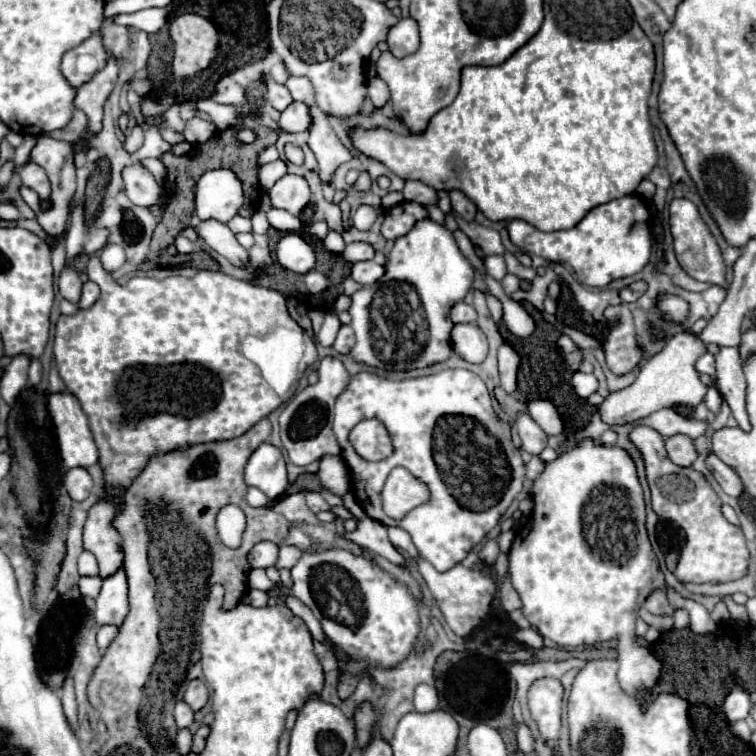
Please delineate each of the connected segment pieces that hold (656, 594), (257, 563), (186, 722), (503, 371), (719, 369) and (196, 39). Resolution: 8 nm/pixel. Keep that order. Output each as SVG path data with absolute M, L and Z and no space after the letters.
M654 590L646 600L644 600L644 608L650 610L652 614L672 614L674 608L668 604L668 598L664 594L664 590Z
M258 542L248 552L250 568L268 568L274 566L278 560L278 546L274 542Z
M176 702L174 718L176 718L178 728L188 728L194 722L194 712L192 712L192 708L186 702Z
M502 344L498 350L498 370L500 370L500 386L508 394L516 390L518 366L520 366L520 356L514 352L510 344Z
M720 348L716 354L716 386L730 406L738 426L744 432L750 432L752 426L746 412L746 378L738 348Z
M188 14L176 16L170 22L170 36L174 40L174 70L172 70L172 74L180 80L192 78L200 70L206 70L218 54L218 30L206 18L196 18L196 16L188 16Z

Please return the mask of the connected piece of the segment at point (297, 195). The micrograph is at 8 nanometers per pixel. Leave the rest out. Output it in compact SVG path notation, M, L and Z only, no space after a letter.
M286 174L268 190L268 198L272 208L280 208L294 216L300 216L300 212L310 202L310 188L302 176Z

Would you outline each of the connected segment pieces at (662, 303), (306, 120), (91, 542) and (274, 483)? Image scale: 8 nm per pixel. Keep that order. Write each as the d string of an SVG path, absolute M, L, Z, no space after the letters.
M658 294L656 306L662 312L662 318L668 322L674 322L674 324L684 324L688 318L688 312L690 312L688 302L676 294Z
M292 102L282 114L280 114L280 120L278 120L278 126L286 132L302 132L306 128L310 128L310 110L306 104L302 102Z
M104 498L90 508L84 524L84 548L96 556L100 564L100 578L116 574L122 566L122 538L112 528L116 508L120 506L112 506L110 500Z
M268 442L258 446L246 464L244 480L248 486L262 490L270 500L282 496L288 488L286 462L282 452Z

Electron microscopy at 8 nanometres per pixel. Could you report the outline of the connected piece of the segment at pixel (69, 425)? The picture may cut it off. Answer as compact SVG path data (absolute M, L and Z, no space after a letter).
M50 394L48 410L56 426L60 456L68 468L90 468L98 462L98 448L92 440L88 416L80 402L68 394Z

